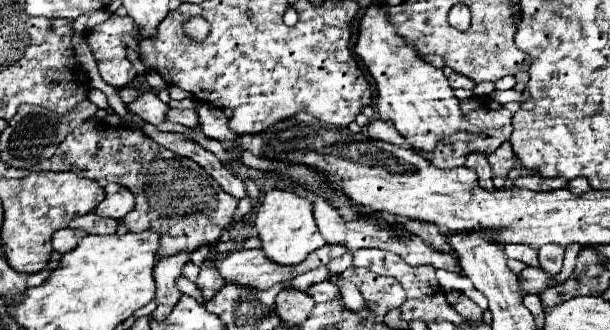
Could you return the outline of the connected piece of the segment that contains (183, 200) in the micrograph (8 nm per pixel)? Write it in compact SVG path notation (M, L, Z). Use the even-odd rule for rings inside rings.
M86 121L80 125L80 129L74 129L68 133L68 137L58 145L56 153L42 161L36 171L72 171L80 177L88 177L98 181L102 187L106 183L120 183L128 187L134 197L136 205L134 209L122 219L128 225L128 231L144 231L152 229L160 233L160 257L172 255L176 251L188 249L194 251L200 245L212 245L220 239L220 235L230 227L234 211L238 207L238 199L226 193L200 165L196 165L188 157L170 157L162 159L162 145L154 143L148 135L144 135L140 129L134 127L112 127L104 121Z

